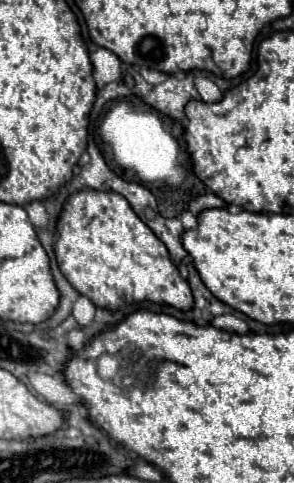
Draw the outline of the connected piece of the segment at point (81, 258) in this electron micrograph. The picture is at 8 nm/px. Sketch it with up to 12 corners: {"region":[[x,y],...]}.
{"region":[[82,189],[56,261],[96,307],[194,305],[130,203]]}

